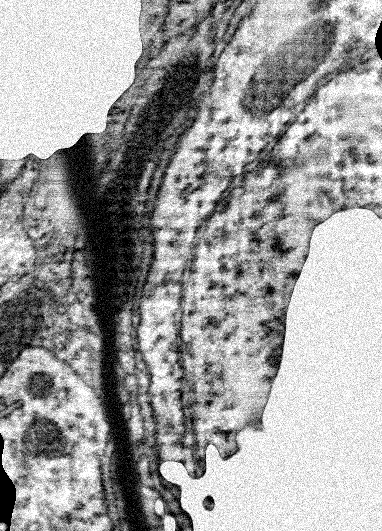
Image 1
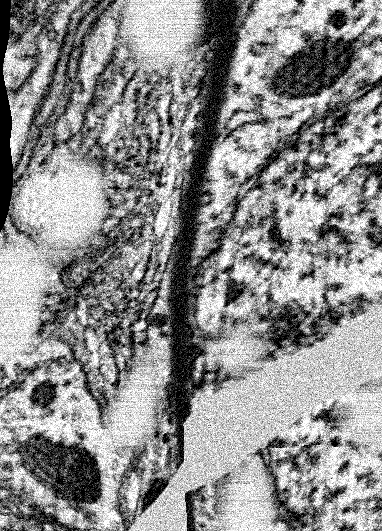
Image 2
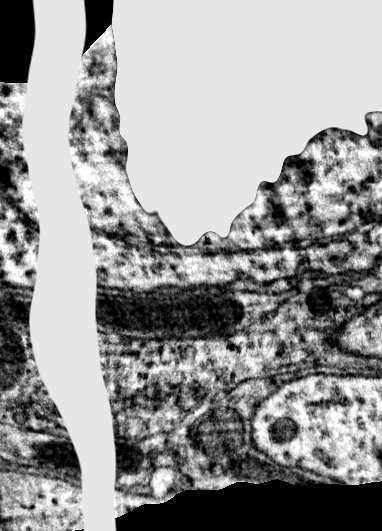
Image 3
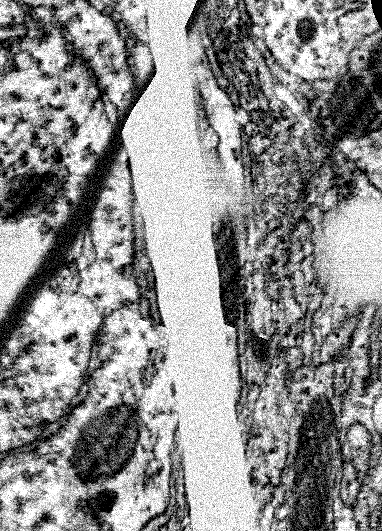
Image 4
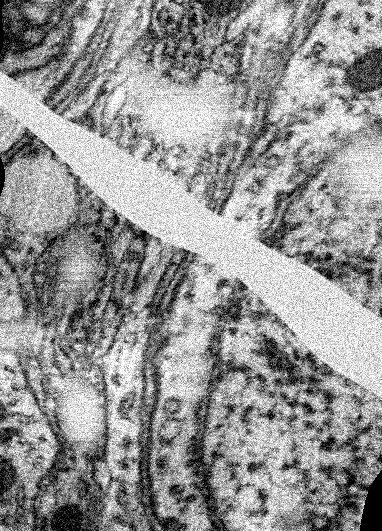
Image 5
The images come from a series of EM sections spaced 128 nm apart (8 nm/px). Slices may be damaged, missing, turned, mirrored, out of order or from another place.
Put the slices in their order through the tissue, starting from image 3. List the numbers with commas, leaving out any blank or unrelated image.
3, 1, 4, 2, 5

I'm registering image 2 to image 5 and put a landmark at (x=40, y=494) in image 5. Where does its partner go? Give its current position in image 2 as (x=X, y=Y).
(x=123, y=498)

